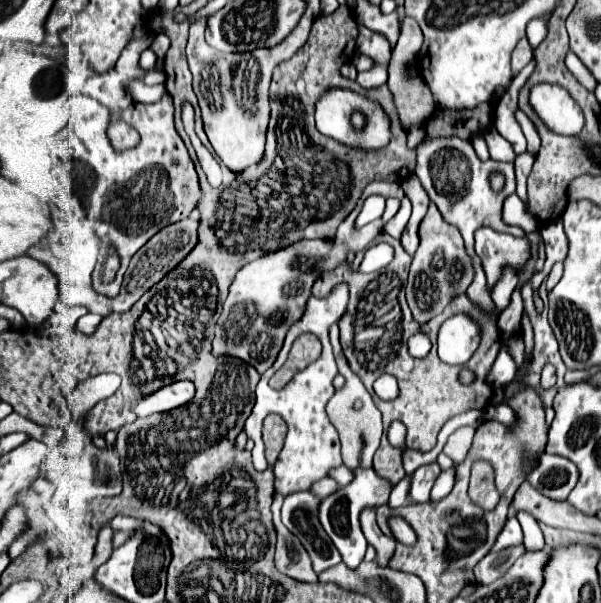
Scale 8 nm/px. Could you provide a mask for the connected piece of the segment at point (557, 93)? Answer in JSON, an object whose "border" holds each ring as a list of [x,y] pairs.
{"border":[[[535,84],[529,104],[547,130],[559,136],[577,136],[585,126],[585,116],[571,94],[559,84]]]}

